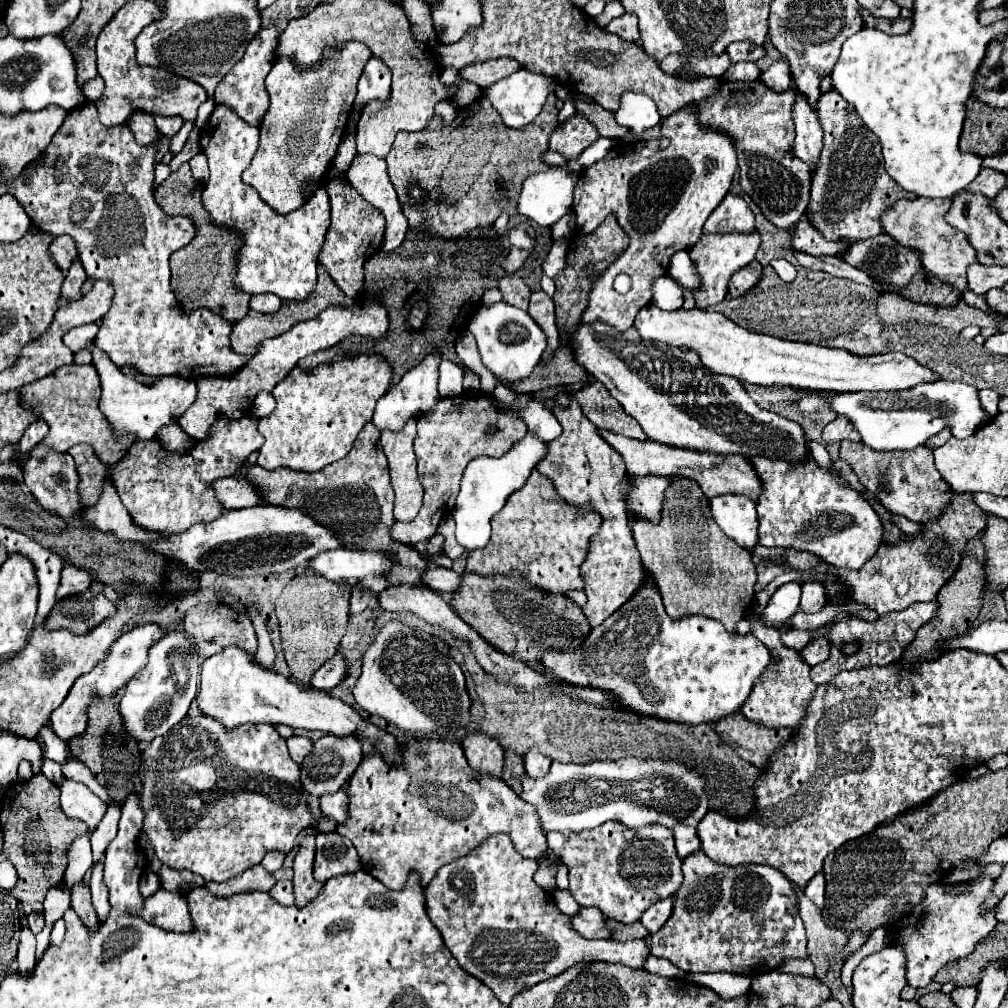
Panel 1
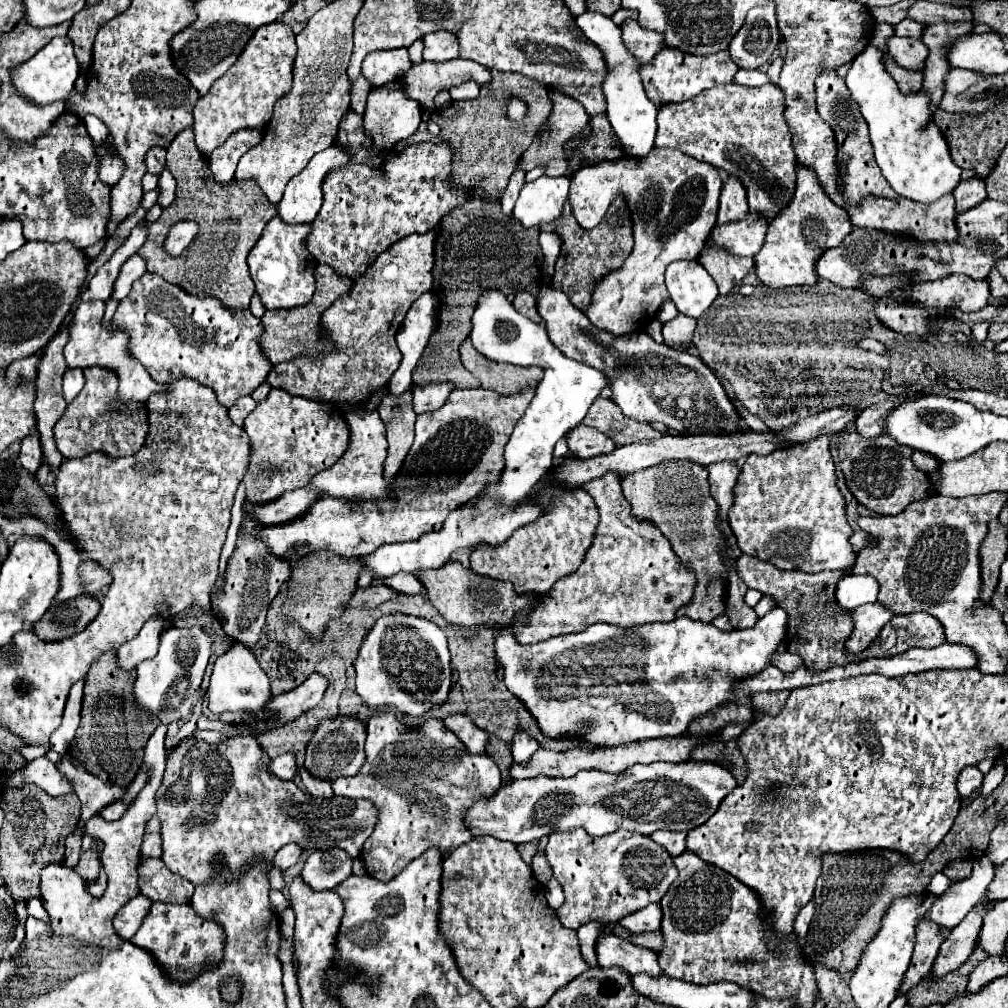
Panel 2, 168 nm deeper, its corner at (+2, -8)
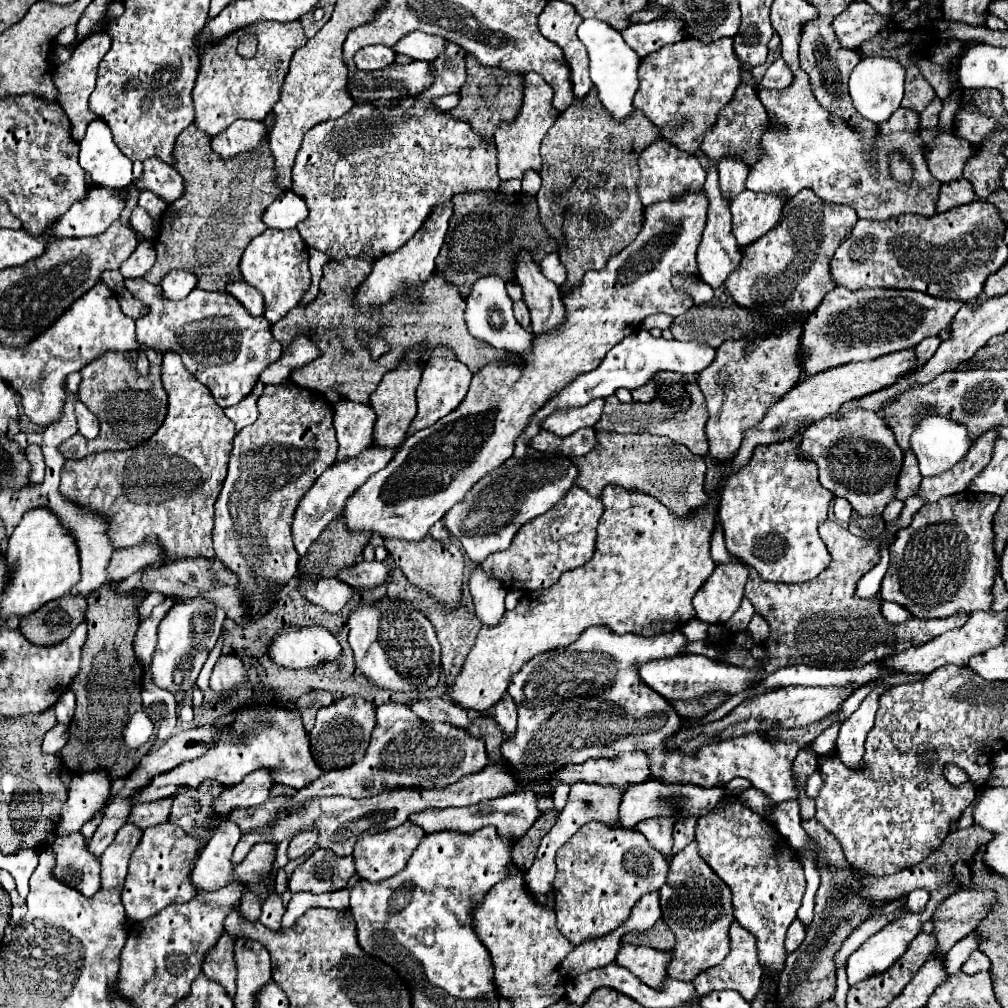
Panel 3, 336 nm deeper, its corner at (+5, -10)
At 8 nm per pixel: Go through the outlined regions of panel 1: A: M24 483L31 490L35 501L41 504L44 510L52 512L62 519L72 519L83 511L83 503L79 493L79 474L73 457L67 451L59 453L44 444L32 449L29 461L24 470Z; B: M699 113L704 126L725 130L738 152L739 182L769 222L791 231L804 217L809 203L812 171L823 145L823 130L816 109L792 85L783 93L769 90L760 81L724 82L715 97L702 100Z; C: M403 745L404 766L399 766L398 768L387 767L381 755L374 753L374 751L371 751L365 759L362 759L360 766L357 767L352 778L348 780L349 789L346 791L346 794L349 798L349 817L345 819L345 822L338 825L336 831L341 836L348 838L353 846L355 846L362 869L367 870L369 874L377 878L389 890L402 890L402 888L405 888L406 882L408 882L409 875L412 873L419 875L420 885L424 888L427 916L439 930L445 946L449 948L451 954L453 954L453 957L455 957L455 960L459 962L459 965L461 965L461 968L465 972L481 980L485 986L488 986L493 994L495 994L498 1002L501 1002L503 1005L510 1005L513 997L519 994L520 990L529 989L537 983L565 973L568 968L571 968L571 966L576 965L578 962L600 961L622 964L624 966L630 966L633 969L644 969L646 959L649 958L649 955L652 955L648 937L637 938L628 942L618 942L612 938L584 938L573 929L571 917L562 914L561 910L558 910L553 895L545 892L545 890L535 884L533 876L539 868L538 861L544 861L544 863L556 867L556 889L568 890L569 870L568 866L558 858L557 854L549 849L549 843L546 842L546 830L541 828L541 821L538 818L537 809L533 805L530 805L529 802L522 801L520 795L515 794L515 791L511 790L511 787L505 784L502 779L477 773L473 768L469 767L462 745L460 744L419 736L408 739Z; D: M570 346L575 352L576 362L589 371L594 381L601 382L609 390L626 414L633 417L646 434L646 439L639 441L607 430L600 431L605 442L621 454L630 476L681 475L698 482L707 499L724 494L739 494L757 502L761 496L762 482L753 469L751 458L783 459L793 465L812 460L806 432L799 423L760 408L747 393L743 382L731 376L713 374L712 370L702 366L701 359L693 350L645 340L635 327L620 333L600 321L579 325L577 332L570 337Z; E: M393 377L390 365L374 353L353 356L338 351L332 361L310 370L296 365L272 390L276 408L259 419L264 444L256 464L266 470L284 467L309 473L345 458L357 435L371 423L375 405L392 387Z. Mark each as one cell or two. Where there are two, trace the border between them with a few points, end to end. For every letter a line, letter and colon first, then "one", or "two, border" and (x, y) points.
A: one
B: two, border (791, 88), (794, 97), (791, 106), (791, 117), (795, 131), (793, 152), (810, 169)
C: two, border (537, 861), (522, 856), (504, 833), (496, 833), (475, 849), (443, 865), (424, 889)
D: two, border (645, 439), (723, 456), (739, 454), (749, 459)
E: one

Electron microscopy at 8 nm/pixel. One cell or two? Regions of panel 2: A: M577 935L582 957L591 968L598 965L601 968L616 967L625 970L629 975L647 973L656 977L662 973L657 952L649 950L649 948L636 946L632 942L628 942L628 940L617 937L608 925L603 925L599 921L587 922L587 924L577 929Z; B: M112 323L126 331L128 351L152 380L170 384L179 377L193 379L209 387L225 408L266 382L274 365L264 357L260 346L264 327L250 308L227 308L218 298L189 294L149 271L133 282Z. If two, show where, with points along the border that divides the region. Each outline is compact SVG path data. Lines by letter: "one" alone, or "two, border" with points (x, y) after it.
A: two, border (611, 931), (603, 933), (596, 941), (595, 953), (598, 964)
B: one

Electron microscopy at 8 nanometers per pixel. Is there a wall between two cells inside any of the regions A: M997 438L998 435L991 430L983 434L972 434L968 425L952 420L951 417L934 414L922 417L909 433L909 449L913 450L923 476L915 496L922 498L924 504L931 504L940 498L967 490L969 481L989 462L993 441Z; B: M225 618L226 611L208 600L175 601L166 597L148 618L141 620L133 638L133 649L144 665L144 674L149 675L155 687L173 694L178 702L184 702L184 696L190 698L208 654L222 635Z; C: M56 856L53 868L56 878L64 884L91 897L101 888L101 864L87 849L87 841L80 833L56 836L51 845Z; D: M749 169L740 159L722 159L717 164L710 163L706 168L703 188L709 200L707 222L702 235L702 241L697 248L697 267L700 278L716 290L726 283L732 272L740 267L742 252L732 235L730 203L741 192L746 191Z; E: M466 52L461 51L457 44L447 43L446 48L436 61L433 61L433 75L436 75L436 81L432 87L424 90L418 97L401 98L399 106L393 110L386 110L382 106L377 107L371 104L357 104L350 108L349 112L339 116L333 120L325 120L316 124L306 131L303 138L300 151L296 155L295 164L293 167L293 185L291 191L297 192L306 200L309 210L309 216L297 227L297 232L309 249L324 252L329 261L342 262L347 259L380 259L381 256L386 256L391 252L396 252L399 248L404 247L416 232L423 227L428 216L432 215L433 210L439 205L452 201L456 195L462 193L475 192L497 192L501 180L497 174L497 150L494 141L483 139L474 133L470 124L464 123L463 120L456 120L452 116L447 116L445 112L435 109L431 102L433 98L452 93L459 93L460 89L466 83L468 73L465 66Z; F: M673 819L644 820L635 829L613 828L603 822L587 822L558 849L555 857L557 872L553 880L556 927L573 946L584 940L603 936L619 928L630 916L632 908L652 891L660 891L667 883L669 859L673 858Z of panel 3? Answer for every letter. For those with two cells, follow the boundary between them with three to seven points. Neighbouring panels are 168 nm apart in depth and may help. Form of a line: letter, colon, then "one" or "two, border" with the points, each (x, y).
A: two, border (978, 434), (967, 450), (967, 453), (958, 462), (937, 475), (923, 477)
B: two, border (175, 601), (156, 628), (156, 643), (148, 663), (144, 666)
C: one
D: two, border (716, 164), (719, 192), (729, 203)
E: one
F: two, border (635, 829), (651, 844), (668, 859)

